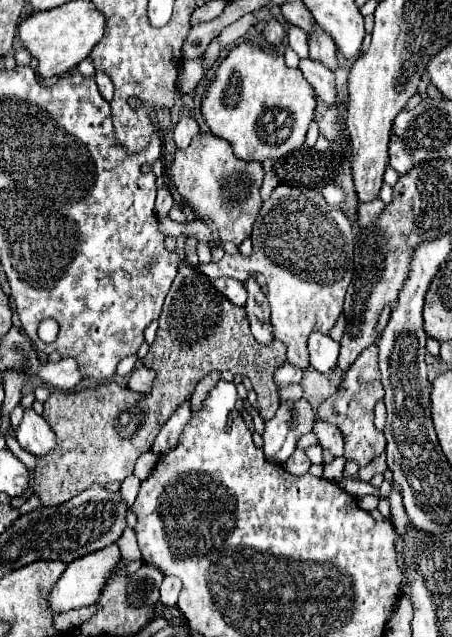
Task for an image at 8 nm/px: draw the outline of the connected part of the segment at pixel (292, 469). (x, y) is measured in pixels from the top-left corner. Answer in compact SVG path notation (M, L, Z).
M295 450L295 454L291 454L291 458L283 464L283 468L285 468L289 474L299 476L299 474L309 472L309 464L311 464L311 462L307 460L305 452L303 452L303 450Z

